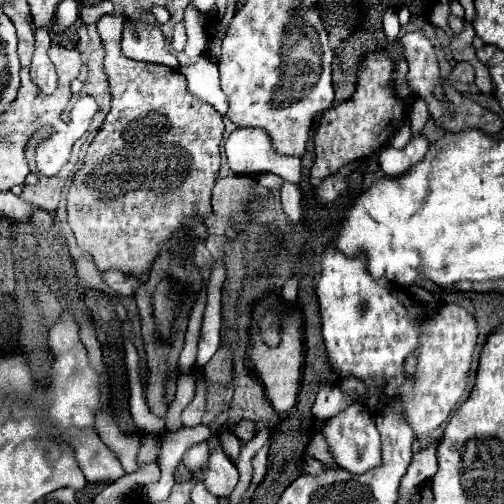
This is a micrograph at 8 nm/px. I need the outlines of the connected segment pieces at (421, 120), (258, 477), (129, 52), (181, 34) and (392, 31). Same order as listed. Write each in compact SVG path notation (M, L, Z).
M415 100L409 108L409 126L411 126L411 134L413 136L419 136L425 122L429 118L429 110L427 110L427 104L423 100Z
M269 442L253 456L253 480L251 484L259 484L265 476L265 470L267 470L267 450L269 450Z
M127 20L121 48L123 48L125 56L129 56L133 60L143 60L143 62L151 62L151 64L165 64L169 68L179 68L177 56L169 48L161 28L155 24Z
M179 22L175 24L175 30L173 30L173 38L171 38L171 48L175 52L181 52L185 48L185 42L187 42L187 36L185 36L185 24Z
M389 8L383 16L383 32L389 40L395 40L399 36L399 30L401 30L401 24L397 20L397 12L393 8Z

